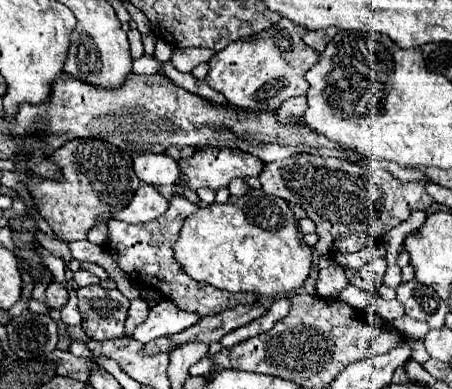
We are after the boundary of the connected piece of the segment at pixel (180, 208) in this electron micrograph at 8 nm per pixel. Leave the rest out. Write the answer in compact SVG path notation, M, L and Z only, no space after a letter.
M175 194L169 200L167 212L163 216L147 222L147 224L127 224L127 222L119 222L115 218L109 218L109 220L105 220L105 224L109 228L109 240L103 248L109 256L113 256L113 260L131 278L131 282L135 286L155 288L155 290L163 292L163 298L173 300L181 310L191 310L191 312L199 312L205 316L205 314L223 312L227 308L233 308L239 304L257 302L259 296L251 296L247 292L239 292L239 294L231 296L231 292L211 288L209 284L199 284L197 280L187 276L183 272L183 268L177 264L177 260L173 258L171 246L177 240L177 234L183 226L183 220L189 214L193 214L195 210L199 210L197 204L189 202L183 194Z

